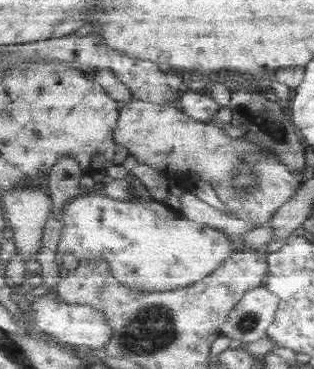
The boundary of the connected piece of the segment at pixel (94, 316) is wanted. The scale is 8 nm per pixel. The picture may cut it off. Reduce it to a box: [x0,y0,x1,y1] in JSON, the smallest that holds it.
[31,293,113,353]

